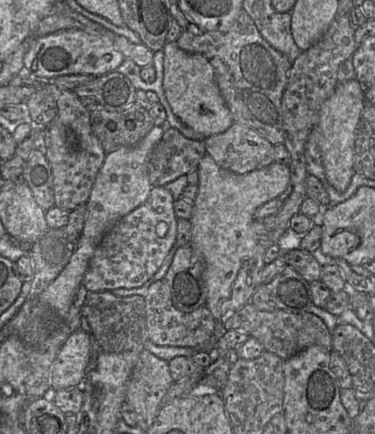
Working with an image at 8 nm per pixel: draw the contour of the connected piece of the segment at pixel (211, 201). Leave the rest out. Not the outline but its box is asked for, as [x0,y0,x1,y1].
[191,154,290,323]

